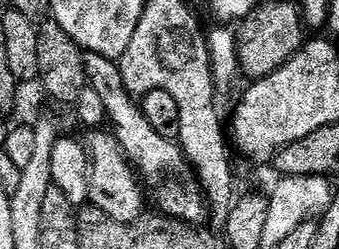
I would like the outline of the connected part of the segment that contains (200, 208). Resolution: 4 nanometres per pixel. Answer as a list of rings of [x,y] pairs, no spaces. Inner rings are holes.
[[[84,53],[83,63],[87,69],[87,81],[105,104],[106,121],[126,152],[127,161],[137,171],[146,193],[159,205],[158,213],[168,218],[188,224],[203,224],[209,218],[209,205],[199,182],[199,176],[191,166],[191,162],[183,155],[183,148],[178,141],[161,136],[145,120],[142,105],[125,88],[125,80],[119,71],[118,61],[100,54]]]

